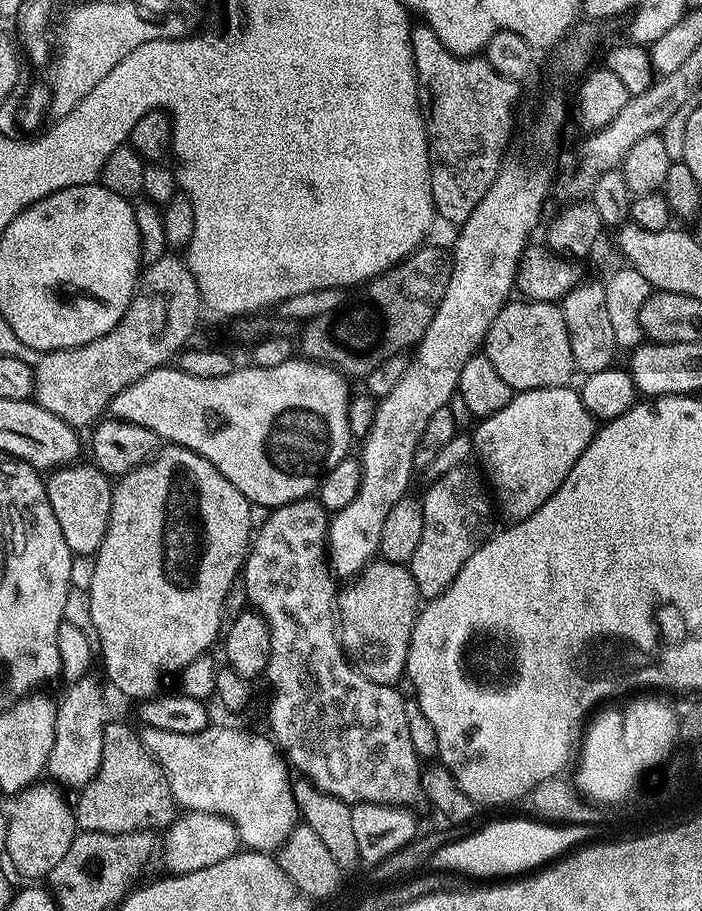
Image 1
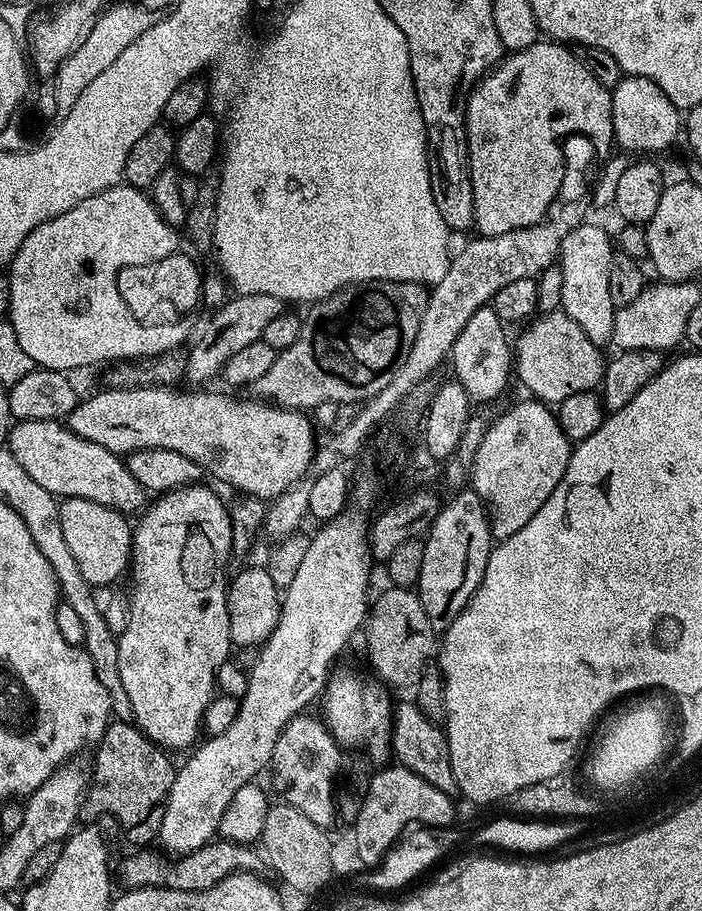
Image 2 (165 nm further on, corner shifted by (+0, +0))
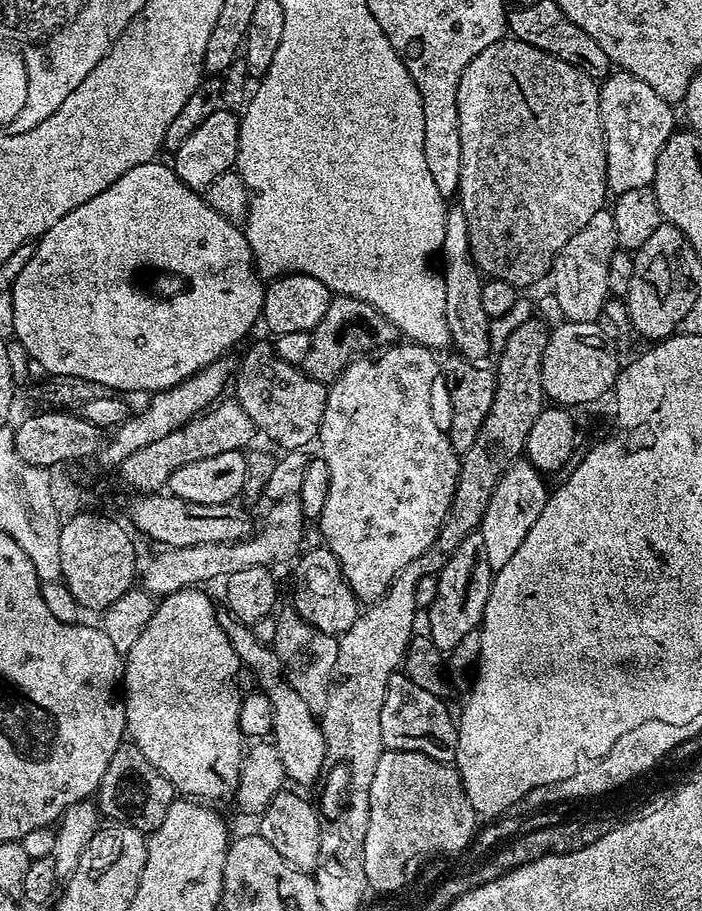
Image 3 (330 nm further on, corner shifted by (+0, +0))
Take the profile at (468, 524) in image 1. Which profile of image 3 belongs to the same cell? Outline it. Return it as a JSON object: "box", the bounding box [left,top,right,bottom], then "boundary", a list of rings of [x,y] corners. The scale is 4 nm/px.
{"box":[426,530,494,654],"boundary":[[[477,530],[470,533],[466,538],[462,538],[462,543],[458,545],[458,550],[454,550],[454,554],[448,556],[446,566],[442,566],[440,571],[438,576],[438,598],[434,598],[434,602],[426,610],[426,616],[428,616],[426,635],[432,641],[432,645],[440,649],[441,653],[447,654],[451,652],[454,646],[458,646],[459,640],[465,634],[470,634],[479,629],[480,621],[484,619],[486,602],[490,598],[493,575],[494,570],[486,559],[486,546],[482,542],[482,534]]]}

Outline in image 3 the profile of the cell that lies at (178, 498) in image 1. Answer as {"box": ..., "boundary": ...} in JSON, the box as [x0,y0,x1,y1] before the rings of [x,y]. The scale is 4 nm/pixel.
{"box":[122,586,246,802],"boundary":[[[193,586],[163,597],[157,603],[155,610],[152,611],[152,617],[146,622],[146,628],[142,630],[142,634],[138,634],[138,642],[134,642],[134,646],[130,646],[130,650],[127,652],[126,659],[122,664],[124,727],[127,739],[136,744],[138,750],[142,750],[142,754],[146,754],[146,762],[150,762],[150,766],[158,769],[172,783],[173,788],[181,797],[195,798],[201,802],[216,802],[212,800],[231,801],[236,795],[236,787],[240,777],[240,764],[244,761],[246,751],[246,740],[245,737],[241,736],[240,727],[238,726],[238,710],[240,709],[242,688],[236,685],[236,675],[242,672],[242,665],[240,659],[236,656],[234,646],[230,646],[230,638],[226,638],[226,634],[218,622],[216,617],[217,605],[212,605],[211,598],[200,591],[204,590]]]}

